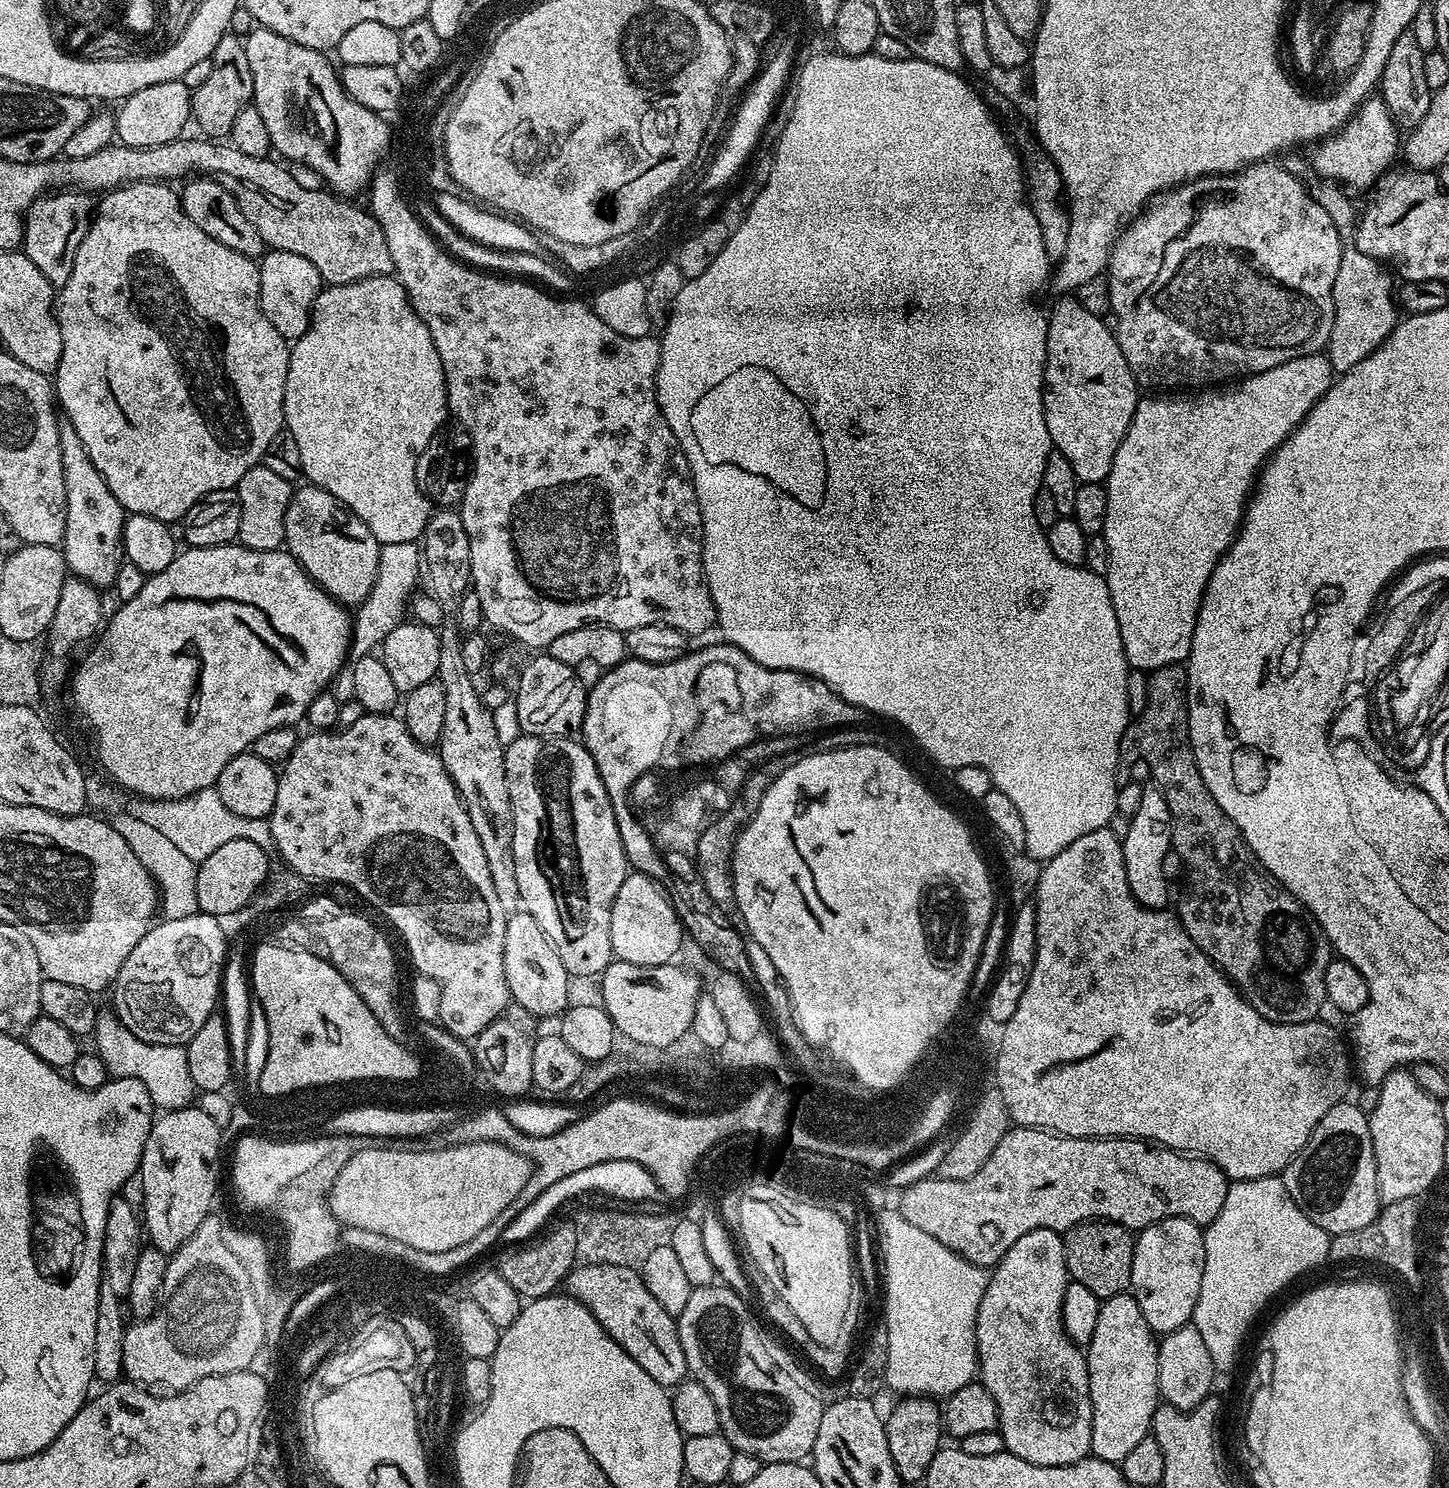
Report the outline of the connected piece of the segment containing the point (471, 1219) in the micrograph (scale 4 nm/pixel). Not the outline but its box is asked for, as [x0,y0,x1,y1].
[328,1141,534,1252]

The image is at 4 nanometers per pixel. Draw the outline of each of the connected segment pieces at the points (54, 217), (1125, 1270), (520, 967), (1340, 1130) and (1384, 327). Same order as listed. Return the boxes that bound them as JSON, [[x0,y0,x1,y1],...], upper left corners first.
[[22,190,94,290],[1063,1222,1136,1300],[504,910,570,1017],[1282,1102,1382,1236],[1324,246,1398,373]]

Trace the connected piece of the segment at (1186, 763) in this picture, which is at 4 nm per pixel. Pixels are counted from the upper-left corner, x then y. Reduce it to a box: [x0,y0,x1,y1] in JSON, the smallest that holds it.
[1120,665,1334,1024]

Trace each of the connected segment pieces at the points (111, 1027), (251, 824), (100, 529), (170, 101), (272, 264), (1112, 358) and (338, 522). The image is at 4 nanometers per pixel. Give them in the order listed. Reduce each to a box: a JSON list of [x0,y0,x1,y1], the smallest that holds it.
[[95,1010,194,1109],[126,787,276,862],[60,422,124,590],[115,80,192,148],[260,250,322,342],[1044,294,1138,484],[284,483,382,606]]

